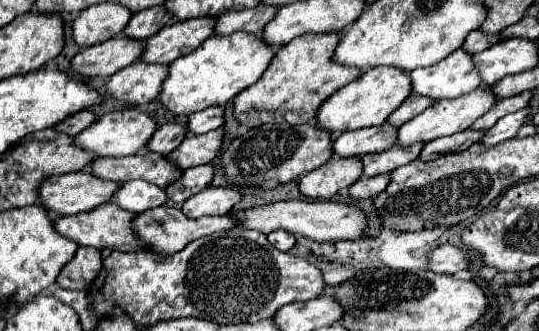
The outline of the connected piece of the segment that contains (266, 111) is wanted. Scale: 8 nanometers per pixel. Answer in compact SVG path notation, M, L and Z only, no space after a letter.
M305 34L289 44L281 46L263 78L253 86L245 88L233 100L233 114L241 124L261 126L267 122L283 122L303 124L313 122L319 106L335 94L339 88L347 86L363 72L347 66L339 66L339 62L331 62L331 54L339 44L339 34Z

